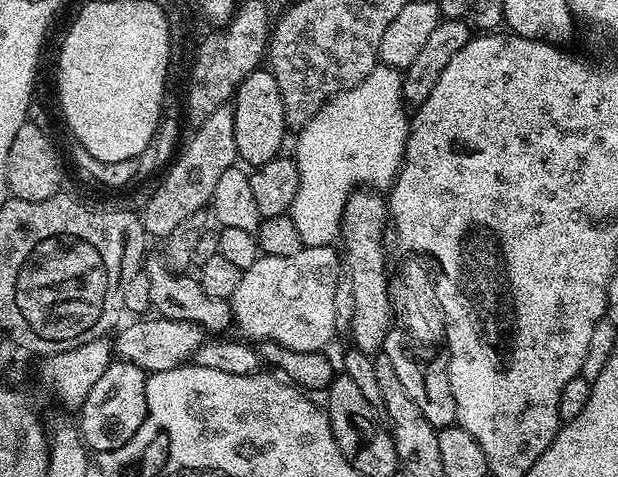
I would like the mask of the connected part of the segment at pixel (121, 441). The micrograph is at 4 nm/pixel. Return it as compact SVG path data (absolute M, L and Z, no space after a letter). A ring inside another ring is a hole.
M111 361L100 381L92 385L92 393L88 393L80 408L80 434L91 452L119 451L131 442L130 438L138 430L143 430L146 422L146 376L147 372L134 363Z

